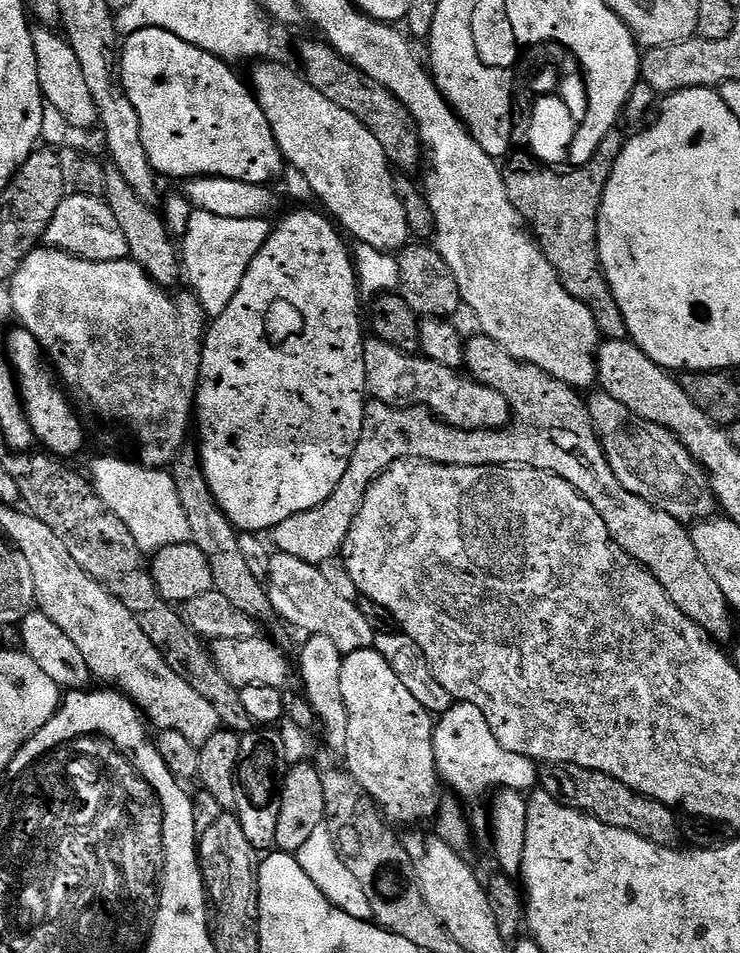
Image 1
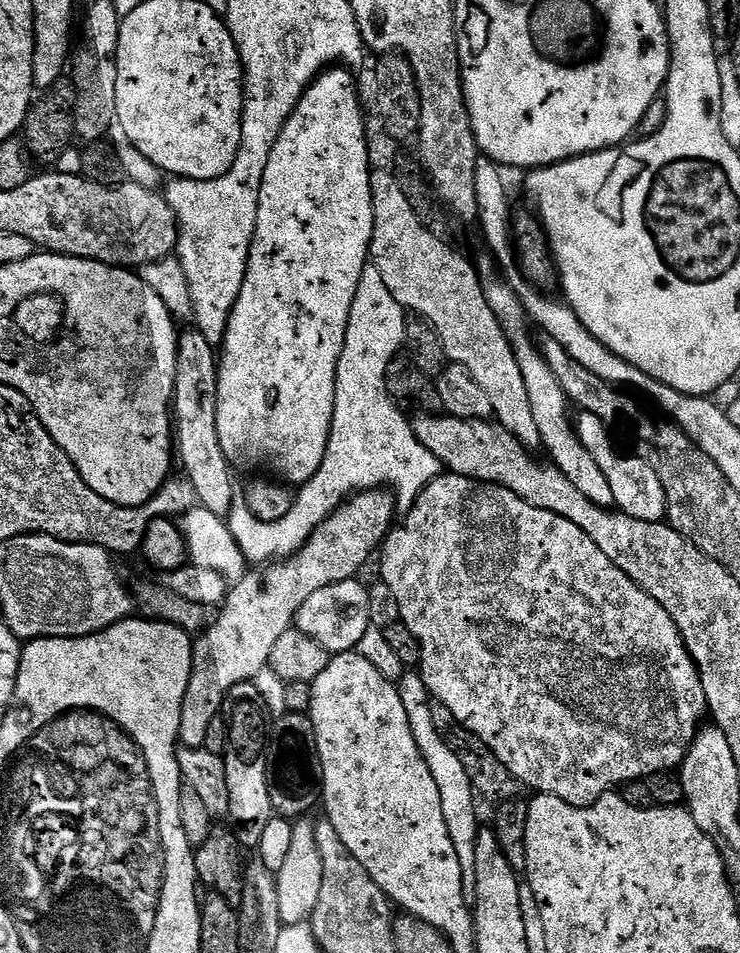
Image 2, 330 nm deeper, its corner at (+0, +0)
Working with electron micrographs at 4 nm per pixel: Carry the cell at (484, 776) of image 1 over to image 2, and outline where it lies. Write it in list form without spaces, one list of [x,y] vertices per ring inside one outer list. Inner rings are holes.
[[[405,671],[398,687],[402,706],[406,706],[406,718],[410,722],[410,734],[414,734],[414,742],[430,770],[434,774],[434,782],[438,786],[438,794],[442,798],[442,814],[446,818],[446,830],[450,830],[450,842],[454,842],[454,851],[458,853],[458,862],[462,866],[462,890],[469,906],[475,905],[478,898],[476,889],[476,875],[474,874],[474,854],[476,850],[476,800],[477,793],[472,786],[472,780],[468,772],[458,762],[458,752],[452,749],[452,745],[444,741],[439,730],[436,729],[437,717],[432,716],[433,705],[430,703],[428,687],[420,677],[419,671]]]

